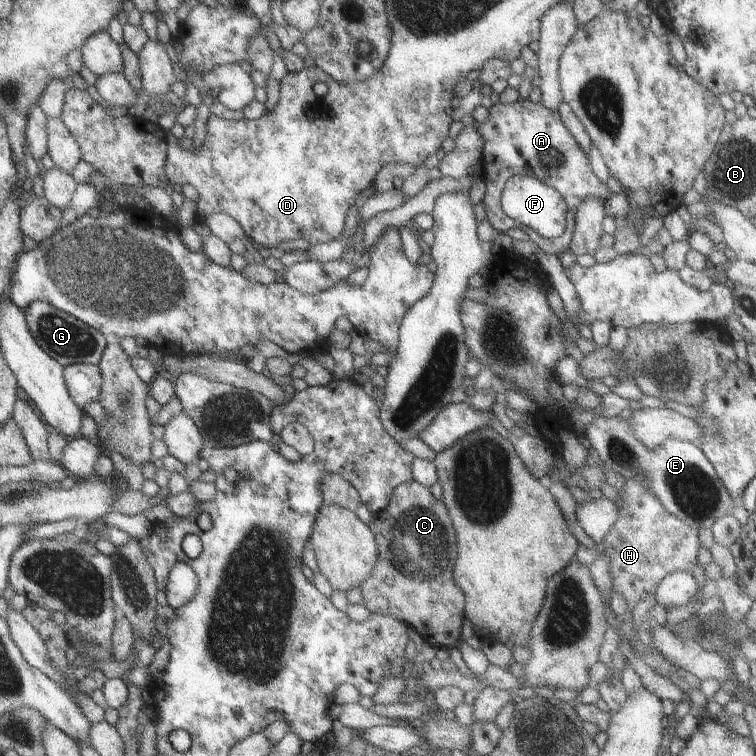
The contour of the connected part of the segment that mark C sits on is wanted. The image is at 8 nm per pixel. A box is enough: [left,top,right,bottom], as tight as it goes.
[359,481,464,653]

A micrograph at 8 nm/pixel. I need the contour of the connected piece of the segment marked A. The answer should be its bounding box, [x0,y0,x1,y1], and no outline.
[475,98,612,254]

